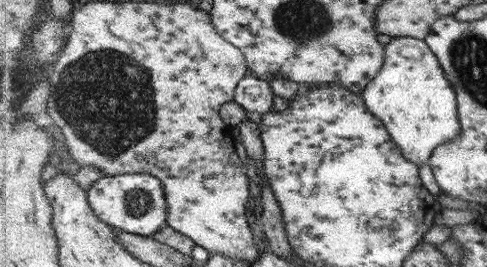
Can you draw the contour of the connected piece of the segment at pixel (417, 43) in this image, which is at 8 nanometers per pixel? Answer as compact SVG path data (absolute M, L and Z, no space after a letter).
M393 37L385 44L384 66L373 82L362 91L365 104L368 105L373 116L379 117L392 133L393 141L400 145L401 151L409 160L419 165L428 165L429 158L443 144L453 142L459 138L461 122L456 91L452 84L445 79L445 72L437 56L429 49L425 40L410 37Z

